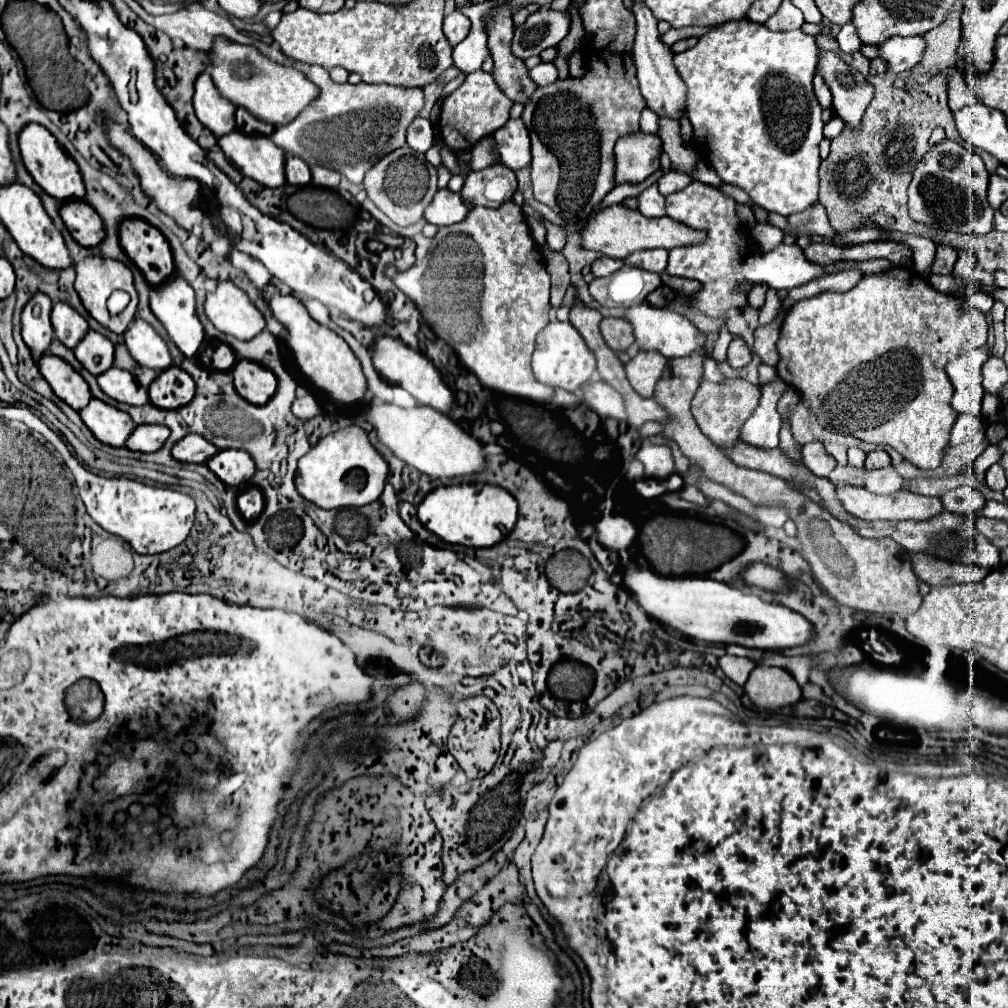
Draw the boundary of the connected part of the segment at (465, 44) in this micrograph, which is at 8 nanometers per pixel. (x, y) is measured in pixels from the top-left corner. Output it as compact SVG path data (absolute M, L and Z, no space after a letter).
M472 10L470 18L472 18L472 30L466 36L466 40L462 40L458 46L454 46L454 54L452 54L454 66L466 74L478 70L488 54L488 50L482 48L482 26L478 20L478 12Z

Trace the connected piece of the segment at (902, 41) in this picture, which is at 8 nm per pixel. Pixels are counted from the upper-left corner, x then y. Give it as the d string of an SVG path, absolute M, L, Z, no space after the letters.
M914 36L914 38L890 38L886 44L878 44L878 56L888 64L884 76L900 74L912 70L924 52L924 38Z

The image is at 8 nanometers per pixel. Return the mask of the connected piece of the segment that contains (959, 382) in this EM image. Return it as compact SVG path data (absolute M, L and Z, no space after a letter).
M988 346L966 350L962 356L946 364L946 374L954 386L952 408L956 412L968 412L980 416L982 404L982 366L990 358Z

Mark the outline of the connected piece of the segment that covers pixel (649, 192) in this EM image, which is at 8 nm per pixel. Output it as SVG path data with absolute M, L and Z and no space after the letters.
M652 184L648 186L640 196L638 196L638 210L644 216L664 216L664 196L658 192L658 186Z

